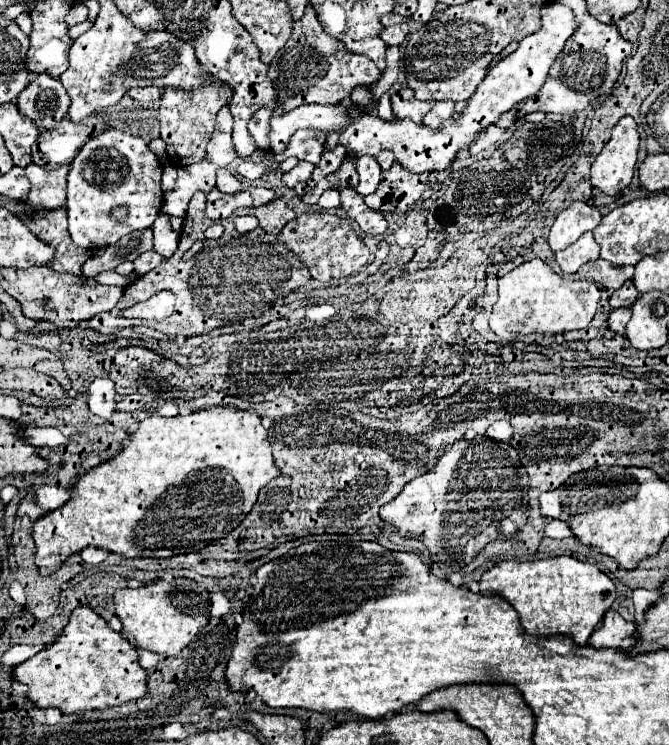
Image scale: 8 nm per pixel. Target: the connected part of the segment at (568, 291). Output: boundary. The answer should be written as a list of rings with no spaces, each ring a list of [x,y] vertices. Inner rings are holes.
[[[541,259],[521,263],[499,279],[499,301],[491,313],[491,331],[497,335],[509,333],[565,333],[585,329],[599,305],[601,289],[591,281],[575,281],[557,275]]]

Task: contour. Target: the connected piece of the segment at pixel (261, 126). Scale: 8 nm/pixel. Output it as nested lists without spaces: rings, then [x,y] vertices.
[[[259,109],[251,121],[249,121],[249,135],[255,139],[255,155],[251,157],[253,161],[259,161],[267,151],[267,127],[269,127],[269,117],[271,117],[271,111],[269,109]]]

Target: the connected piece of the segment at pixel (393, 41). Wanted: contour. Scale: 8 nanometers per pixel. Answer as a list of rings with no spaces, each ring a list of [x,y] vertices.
[[[407,17],[404,23],[399,23],[399,25],[391,25],[391,27],[385,27],[381,33],[383,39],[387,39],[387,45],[401,45],[405,41],[409,33],[409,20],[410,17]]]

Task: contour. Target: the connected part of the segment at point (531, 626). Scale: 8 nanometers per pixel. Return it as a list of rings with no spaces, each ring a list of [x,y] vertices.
[[[551,557],[537,561],[501,561],[483,573],[483,595],[501,595],[519,613],[521,625],[529,635],[569,635],[577,645],[585,645],[595,625],[611,609],[617,591],[607,573],[599,571],[591,563],[583,563],[575,557]]]

